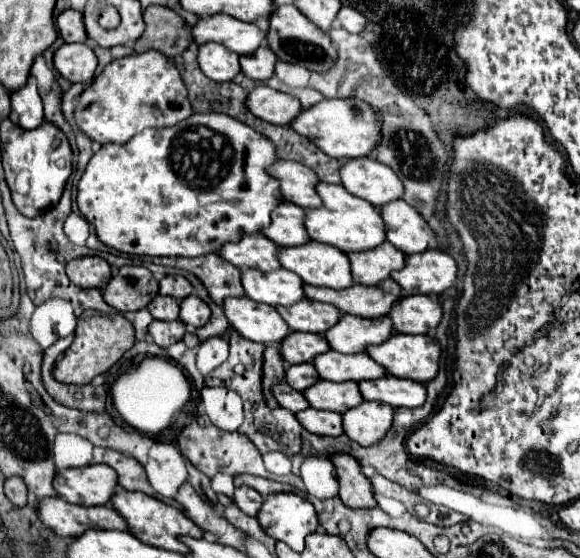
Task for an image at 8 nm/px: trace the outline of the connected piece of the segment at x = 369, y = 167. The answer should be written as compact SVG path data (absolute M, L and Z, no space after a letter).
M373 157L349 159L341 165L339 175L341 185L349 193L369 201L375 207L401 199L403 195L403 183L397 179L397 175Z

